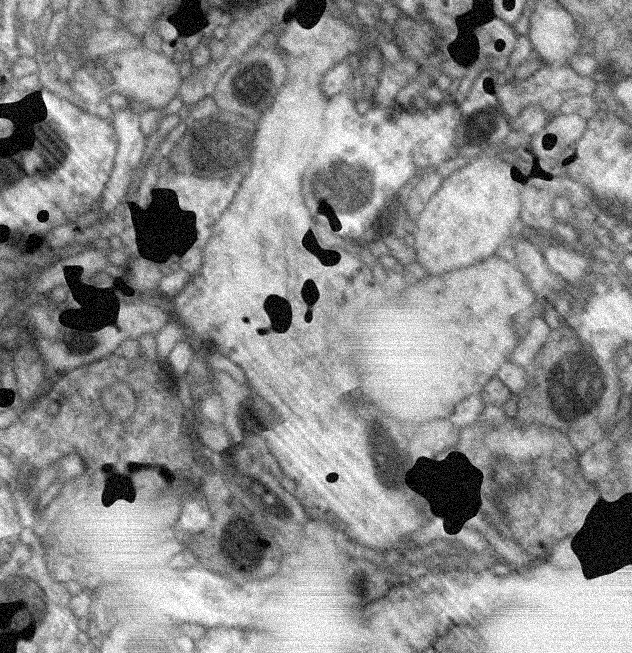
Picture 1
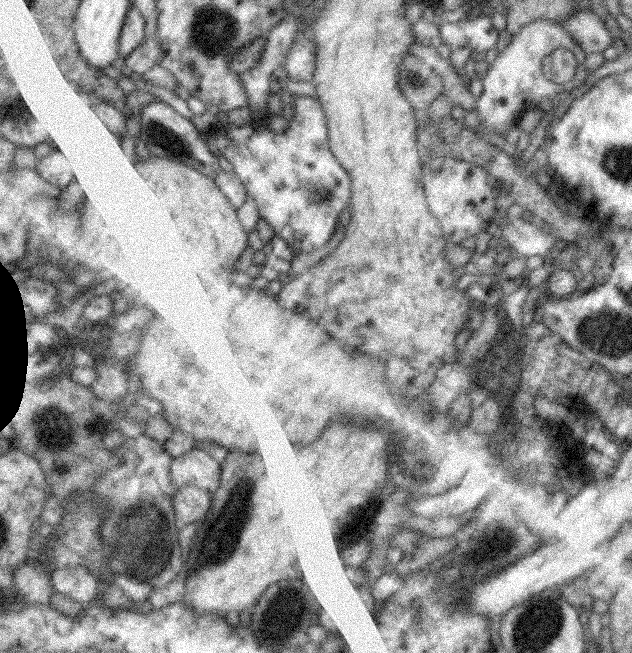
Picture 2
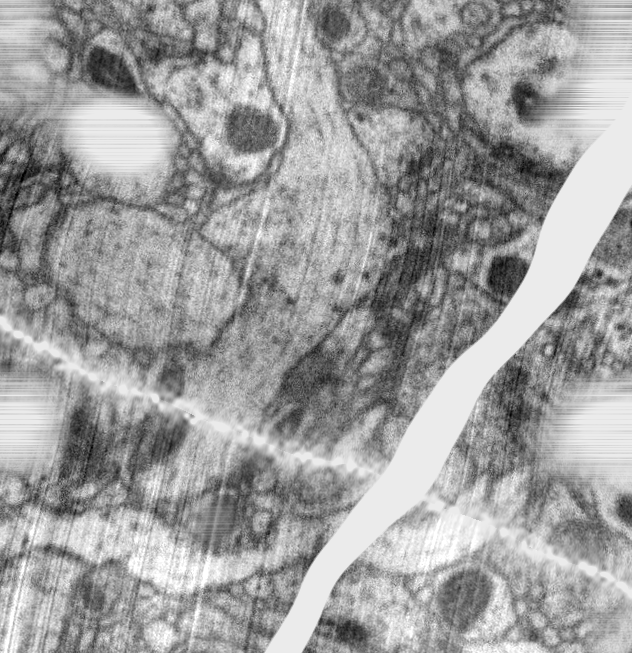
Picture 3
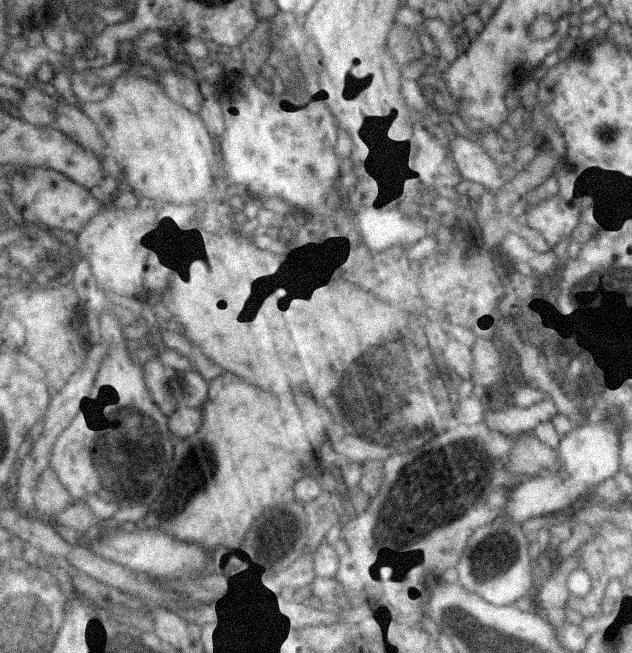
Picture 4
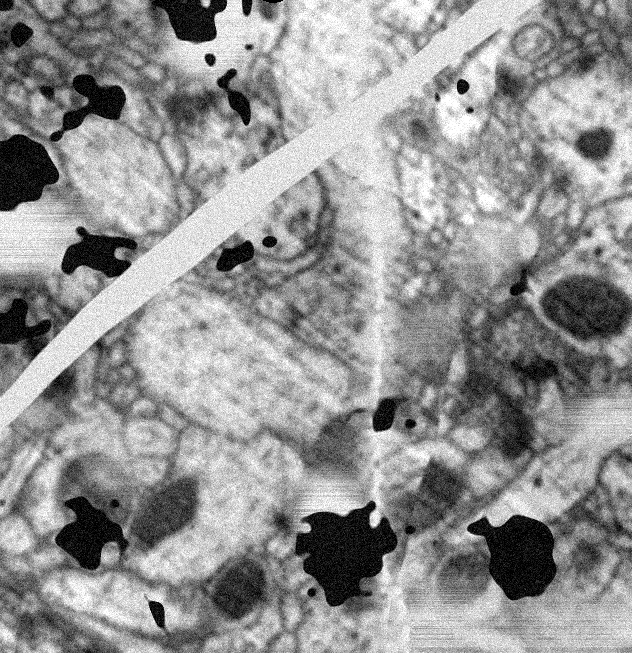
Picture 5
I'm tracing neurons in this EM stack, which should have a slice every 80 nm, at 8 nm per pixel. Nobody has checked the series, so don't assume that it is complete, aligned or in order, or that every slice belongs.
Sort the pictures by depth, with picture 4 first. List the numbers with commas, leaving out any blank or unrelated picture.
4, 5, 2, 3, 1

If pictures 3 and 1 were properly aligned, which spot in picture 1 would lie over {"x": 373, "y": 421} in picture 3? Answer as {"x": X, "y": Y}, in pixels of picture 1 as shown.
{"x": 177, "y": 500}

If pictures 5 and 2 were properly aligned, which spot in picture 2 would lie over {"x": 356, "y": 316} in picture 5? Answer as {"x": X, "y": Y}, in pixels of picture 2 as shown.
{"x": 386, "y": 304}

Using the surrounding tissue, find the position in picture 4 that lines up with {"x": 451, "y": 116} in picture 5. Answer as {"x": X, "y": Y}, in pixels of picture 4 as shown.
{"x": 468, "y": 76}

